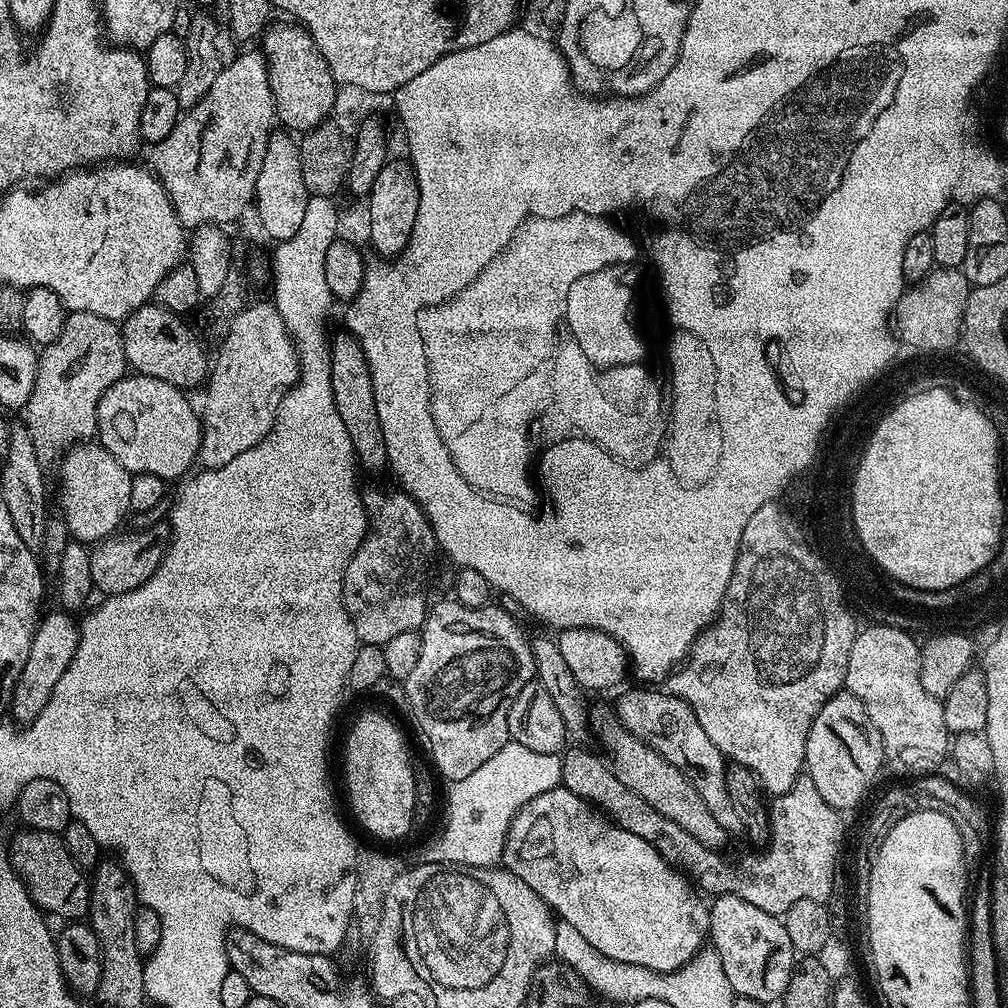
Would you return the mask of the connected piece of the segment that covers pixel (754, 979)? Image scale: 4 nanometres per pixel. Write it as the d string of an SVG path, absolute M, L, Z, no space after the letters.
M717 896L708 908L709 926L707 935L711 947L718 950L718 958L722 958L722 970L726 974L726 982L730 982L736 996L754 998L765 1006L779 1001L790 982L790 974L794 967L794 949L790 942L790 934L786 934L783 919L766 914L766 910L758 910L758 906L750 906L740 896Z

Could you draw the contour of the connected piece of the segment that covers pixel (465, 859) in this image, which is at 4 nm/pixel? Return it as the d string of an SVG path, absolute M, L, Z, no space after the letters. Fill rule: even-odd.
M509 739L492 758L461 781L447 785L448 805L444 808L444 829L424 852L423 859L436 866L494 868L503 861L504 839L513 818L526 802L561 787L560 756L538 754Z

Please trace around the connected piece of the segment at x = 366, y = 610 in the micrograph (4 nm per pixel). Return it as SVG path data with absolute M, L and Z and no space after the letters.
M396 490L381 502L380 513L371 517L369 530L344 575L344 605L360 644L383 646L397 634L423 629L424 583L428 580L428 563L437 552L430 522L405 492Z

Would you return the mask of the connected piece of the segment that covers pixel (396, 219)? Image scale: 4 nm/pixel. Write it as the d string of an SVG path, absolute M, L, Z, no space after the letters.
M389 159L378 170L374 186L366 197L368 203L368 236L372 239L372 248L382 258L395 258L403 252L410 242L414 222L418 218L420 187L416 181L416 170L407 159Z

